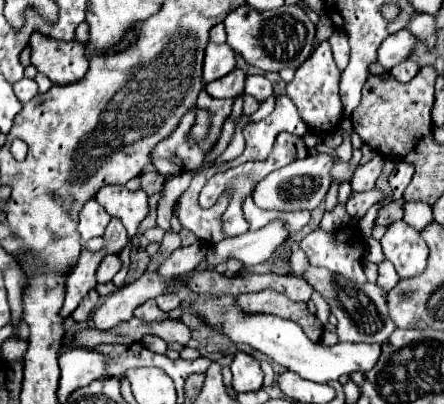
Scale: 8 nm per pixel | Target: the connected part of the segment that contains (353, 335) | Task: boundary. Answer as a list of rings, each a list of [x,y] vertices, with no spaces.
[[[308,265],[308,269],[302,273],[304,281],[314,287],[330,305],[330,311],[338,317],[338,327],[336,333],[340,341],[350,341],[350,343],[384,343],[392,331],[396,329],[394,321],[388,315],[386,307],[386,293],[376,285],[376,283],[352,283],[346,277],[340,277],[338,273],[332,273],[324,267],[314,267]]]

